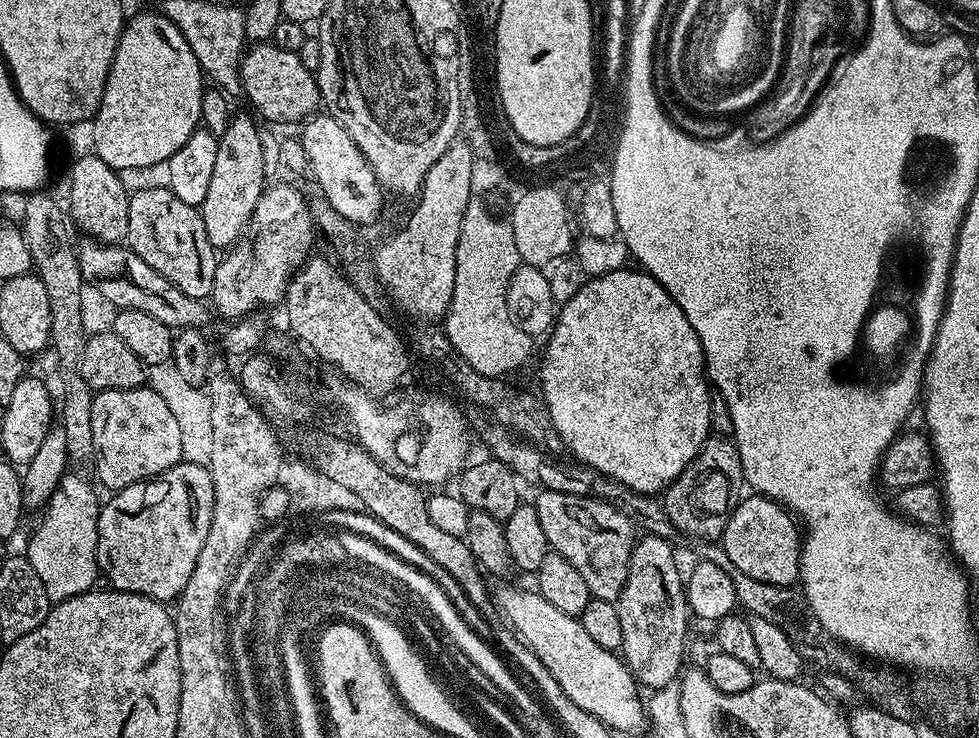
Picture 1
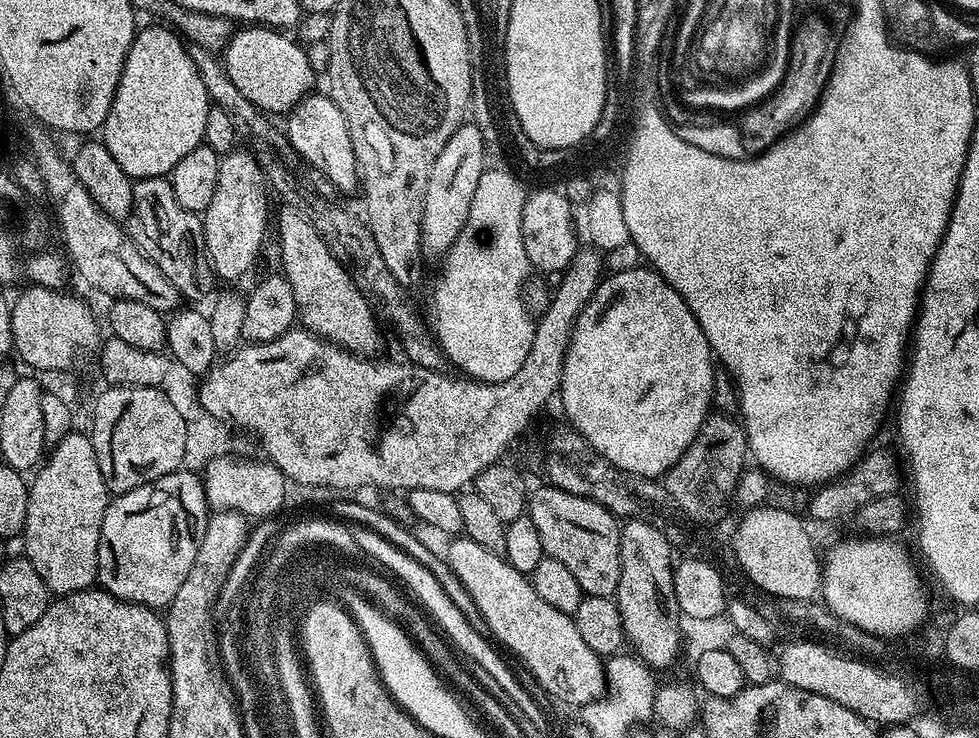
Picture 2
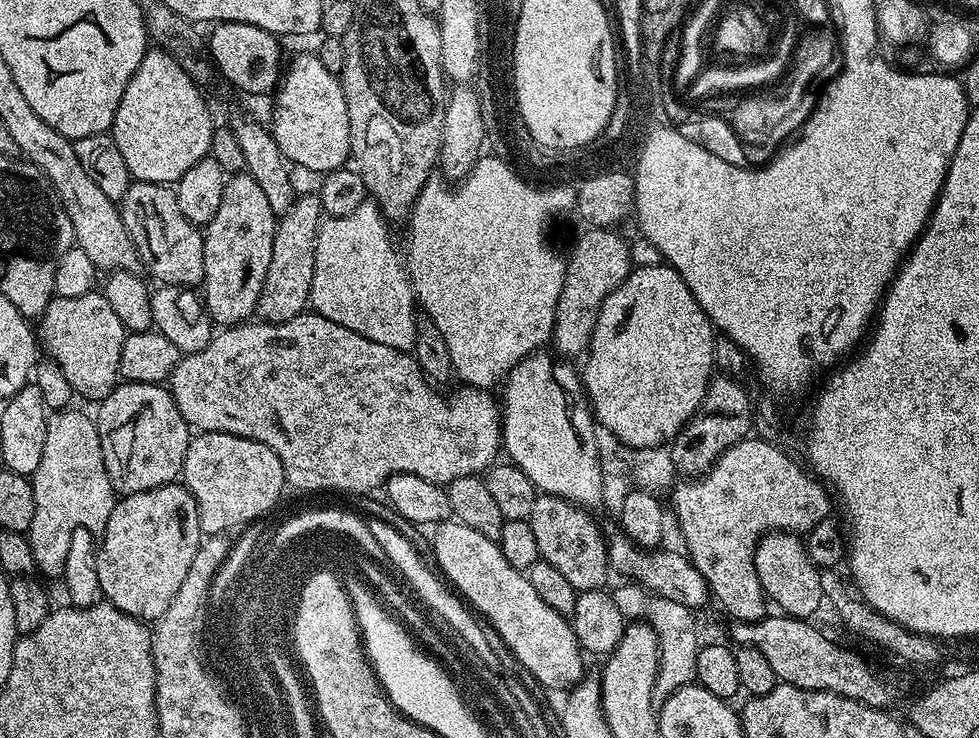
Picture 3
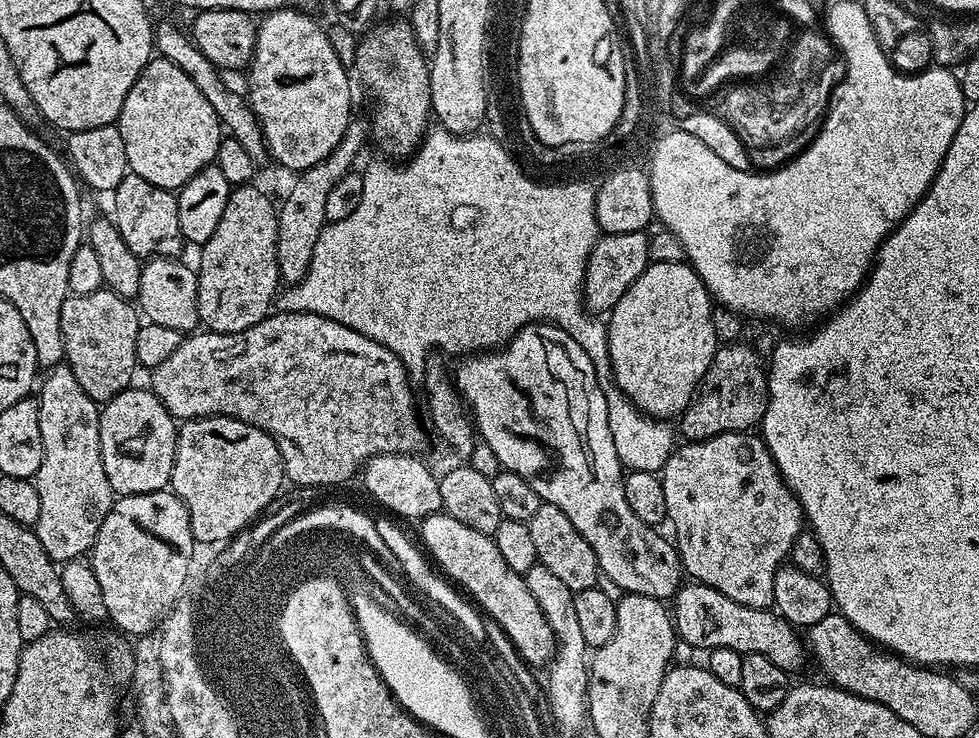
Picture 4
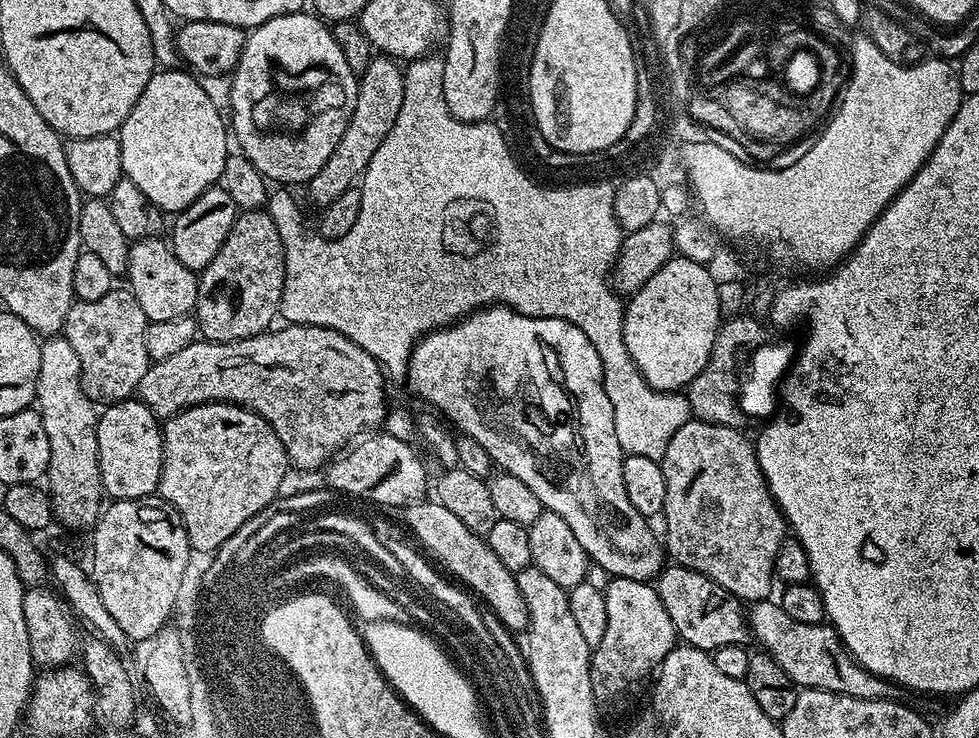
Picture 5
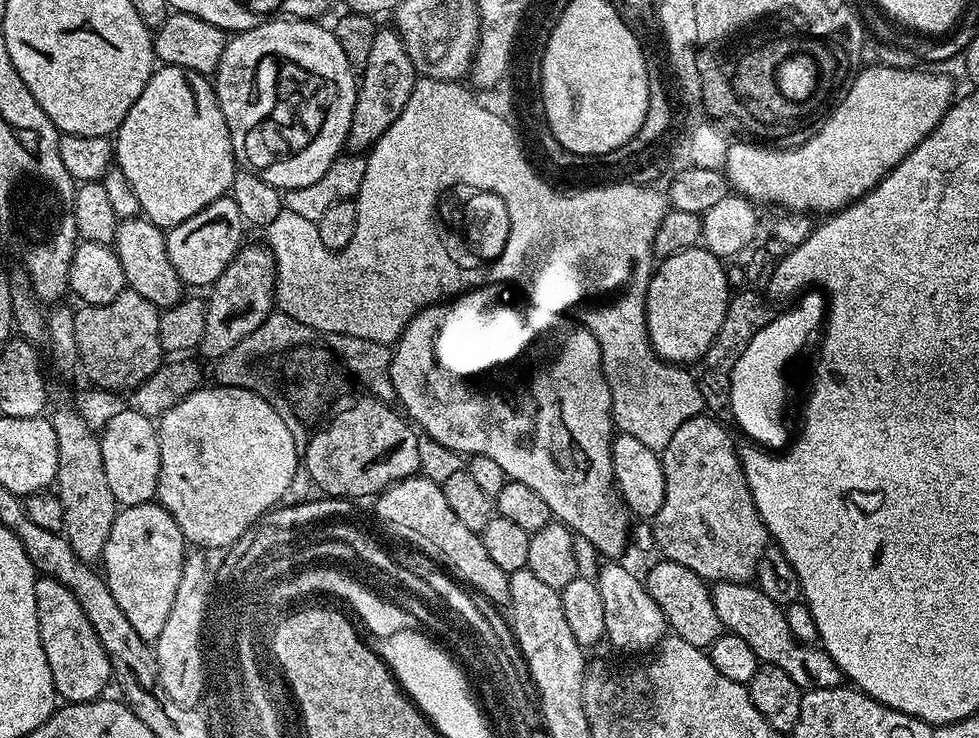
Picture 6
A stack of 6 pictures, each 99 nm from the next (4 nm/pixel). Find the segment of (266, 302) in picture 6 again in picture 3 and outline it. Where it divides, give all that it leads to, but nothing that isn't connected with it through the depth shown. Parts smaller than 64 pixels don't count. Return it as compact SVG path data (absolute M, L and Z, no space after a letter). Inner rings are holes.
M232 174L225 179L222 203L214 218L203 229L204 283L202 299L213 325L235 326L256 312L266 270L270 270L270 250L274 250L274 234L278 214L270 206L258 182L247 174Z

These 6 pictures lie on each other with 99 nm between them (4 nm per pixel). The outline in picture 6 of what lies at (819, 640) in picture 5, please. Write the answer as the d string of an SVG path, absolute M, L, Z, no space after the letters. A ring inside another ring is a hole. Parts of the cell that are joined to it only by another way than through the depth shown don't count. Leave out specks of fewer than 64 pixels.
M721 580L711 585L710 591L721 629L742 638L742 642L747 642L760 664L778 666L778 670L790 674L790 678L798 682L801 690L839 688L845 683L844 672L836 665L834 658L830 658L830 654L816 644L802 644L795 640L790 634L789 624L786 623L784 608L770 602L770 598L766 598L766 594L762 594L755 583L739 584Z

